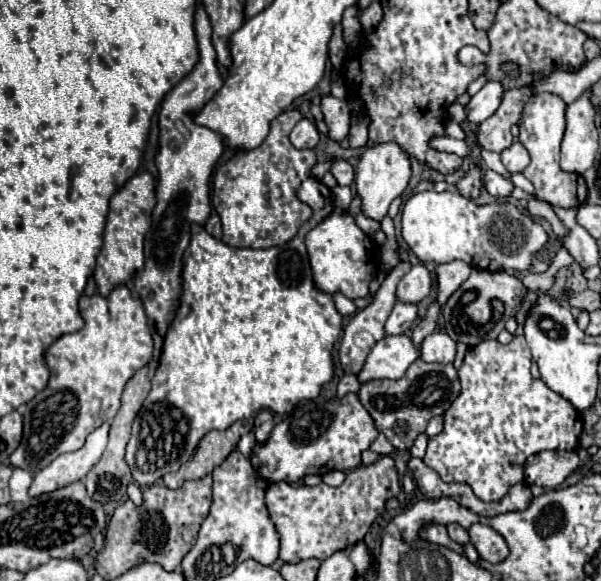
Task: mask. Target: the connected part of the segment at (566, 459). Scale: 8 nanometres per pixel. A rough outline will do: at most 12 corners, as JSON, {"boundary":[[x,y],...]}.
{"boundary":[[564,450],[532,454],[524,482],[560,486],[578,466],[578,454]]}

